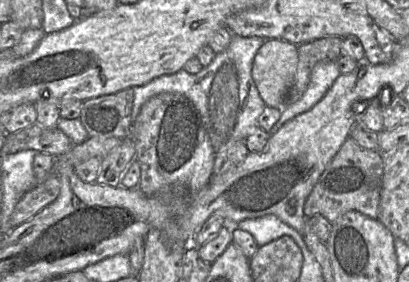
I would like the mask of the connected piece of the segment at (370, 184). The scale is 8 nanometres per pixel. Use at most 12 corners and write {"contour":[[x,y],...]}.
{"contour":[[348,137],[308,195],[306,218],[377,219],[383,154]]}

